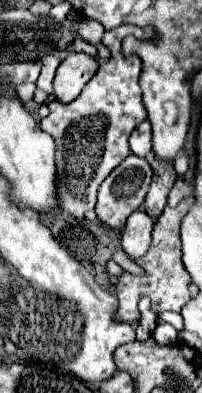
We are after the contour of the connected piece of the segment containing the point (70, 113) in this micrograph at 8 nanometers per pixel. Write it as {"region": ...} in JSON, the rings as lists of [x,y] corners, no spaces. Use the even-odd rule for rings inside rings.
{"region":[[[118,26],[108,30],[102,42],[110,48],[110,60],[102,62],[96,76],[86,84],[84,92],[78,100],[70,104],[62,104],[52,100],[48,104],[50,116],[42,118],[40,128],[50,134],[56,142],[56,168],[58,168],[58,206],[60,210],[72,214],[74,218],[82,220],[86,212],[94,210],[96,206],[96,192],[102,180],[126,158],[130,156],[128,138],[132,130],[144,120],[144,104],[142,92],[138,86],[140,76],[140,60],[138,56],[122,56],[120,42],[126,36],[136,36],[142,40],[154,38],[152,28],[138,28],[138,26]],[[88,146],[104,146],[104,152],[90,154]],[[72,154],[80,154],[76,160]]]}

